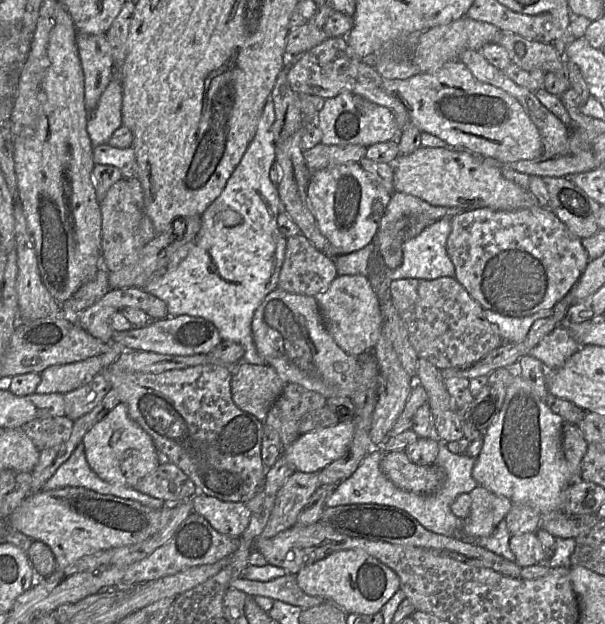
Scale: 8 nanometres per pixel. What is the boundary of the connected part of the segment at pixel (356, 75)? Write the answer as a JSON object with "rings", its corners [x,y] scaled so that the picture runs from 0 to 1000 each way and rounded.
{"rings":[[[572,58],[542,61],[494,88],[474,109],[474,128],[481,143],[493,151],[524,152],[539,160],[567,147],[580,147],[617,165],[636,170],[650,181],[661,208],[678,196],[668,165],[633,143],[633,125],[617,104],[582,88]]]}

